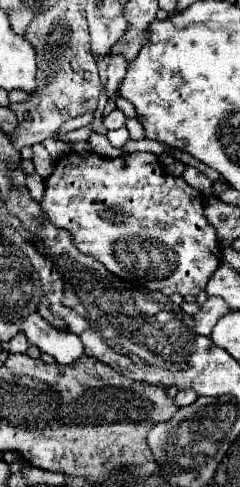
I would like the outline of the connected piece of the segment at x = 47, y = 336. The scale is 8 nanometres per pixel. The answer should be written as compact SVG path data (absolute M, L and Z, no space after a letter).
M38 313L28 315L22 321L20 333L26 335L28 343L38 345L42 353L48 353L62 365L74 363L84 355L84 345L78 335L50 327L48 321L42 319Z

